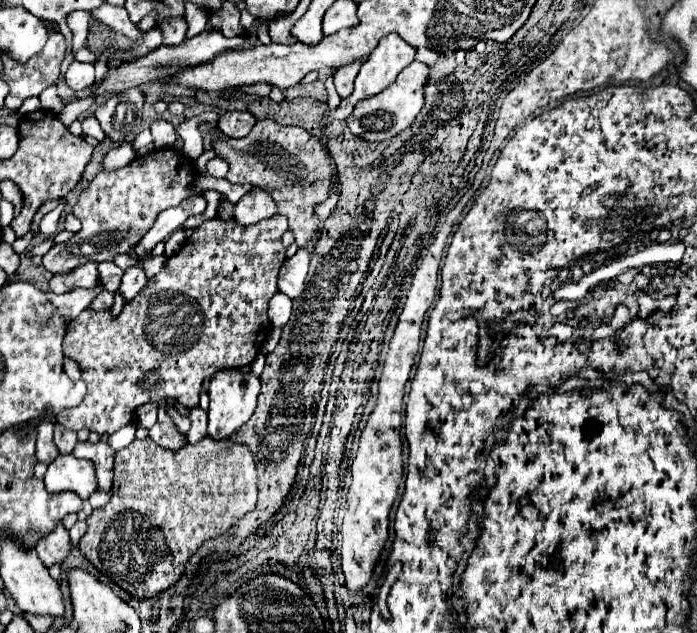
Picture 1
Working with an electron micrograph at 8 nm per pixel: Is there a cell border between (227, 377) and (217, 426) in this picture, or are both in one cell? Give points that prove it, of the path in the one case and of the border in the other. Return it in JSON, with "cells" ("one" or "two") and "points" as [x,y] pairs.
{"cells":"one","points":[[215,397],[217,408]]}

